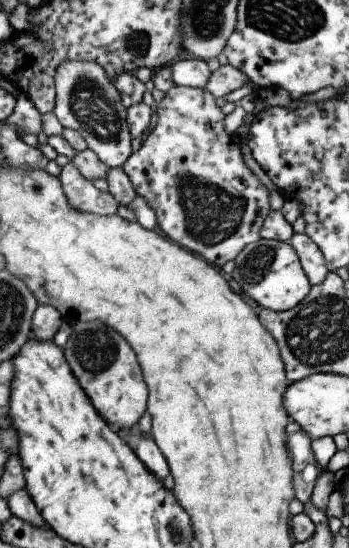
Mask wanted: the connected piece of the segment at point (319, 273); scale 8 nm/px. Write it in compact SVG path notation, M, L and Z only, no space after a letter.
M304 233L295 234L289 243L298 253L302 268L309 278L311 286L320 284L330 272L325 263L325 258L318 246Z

